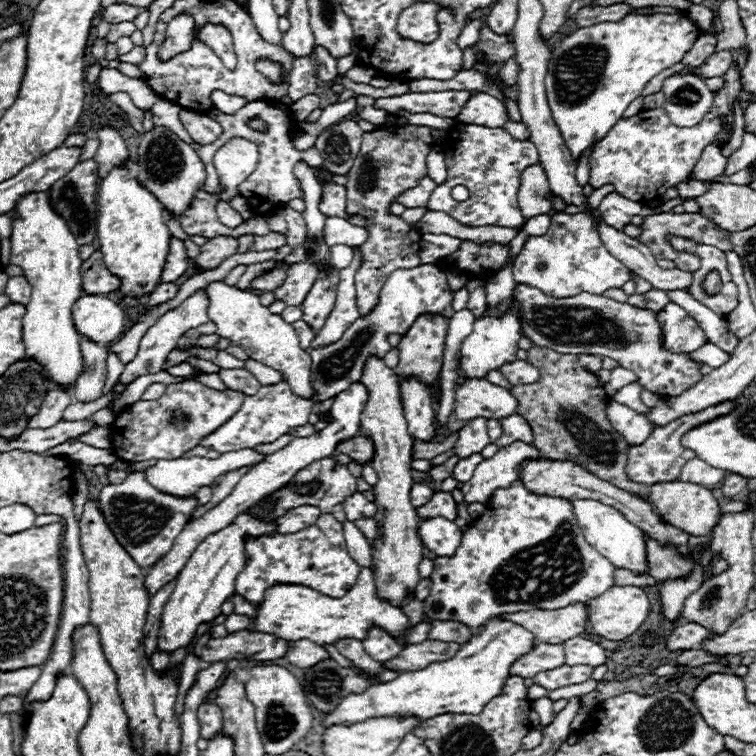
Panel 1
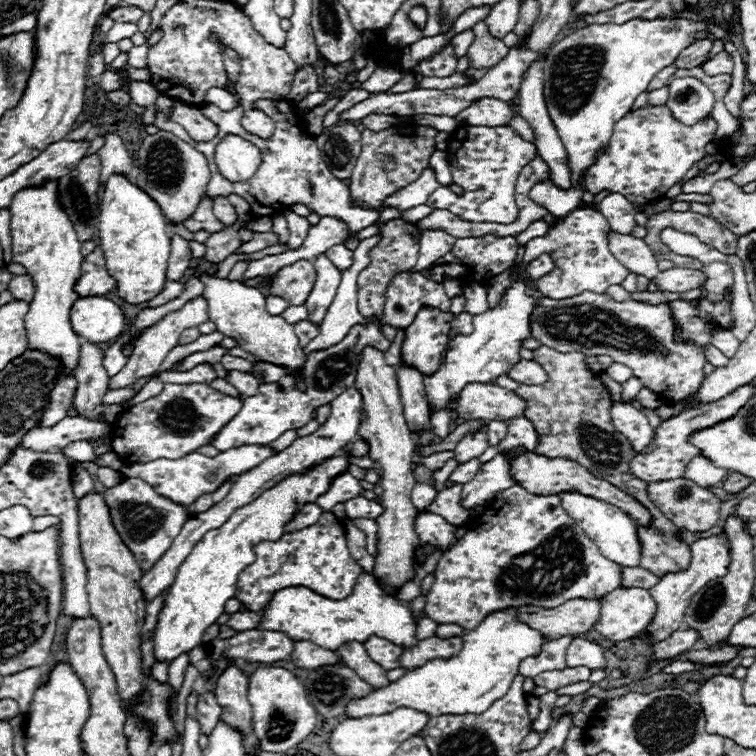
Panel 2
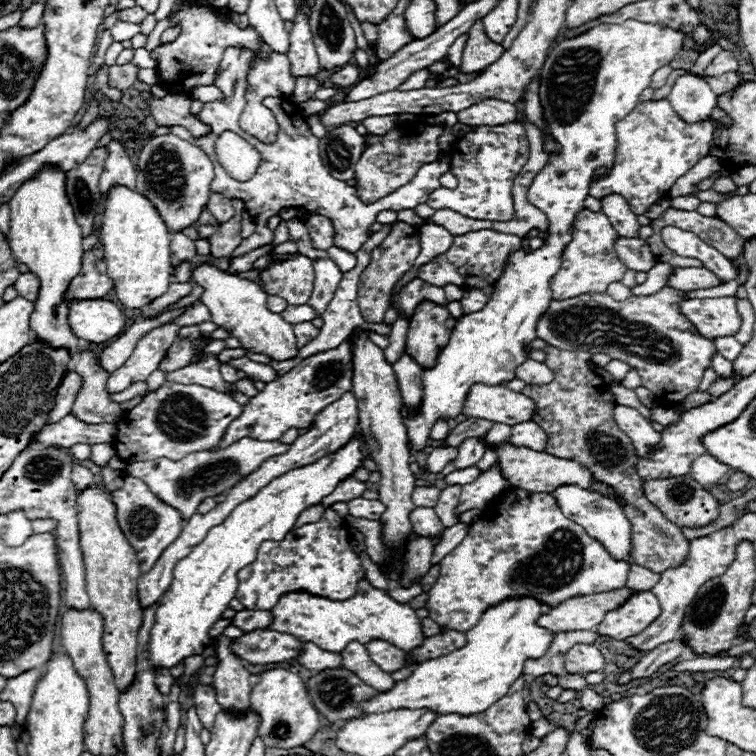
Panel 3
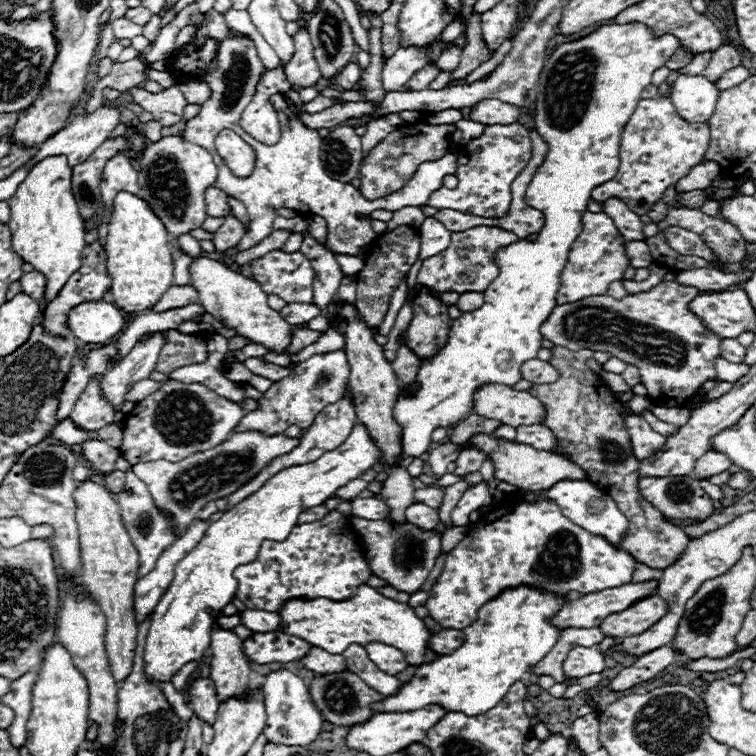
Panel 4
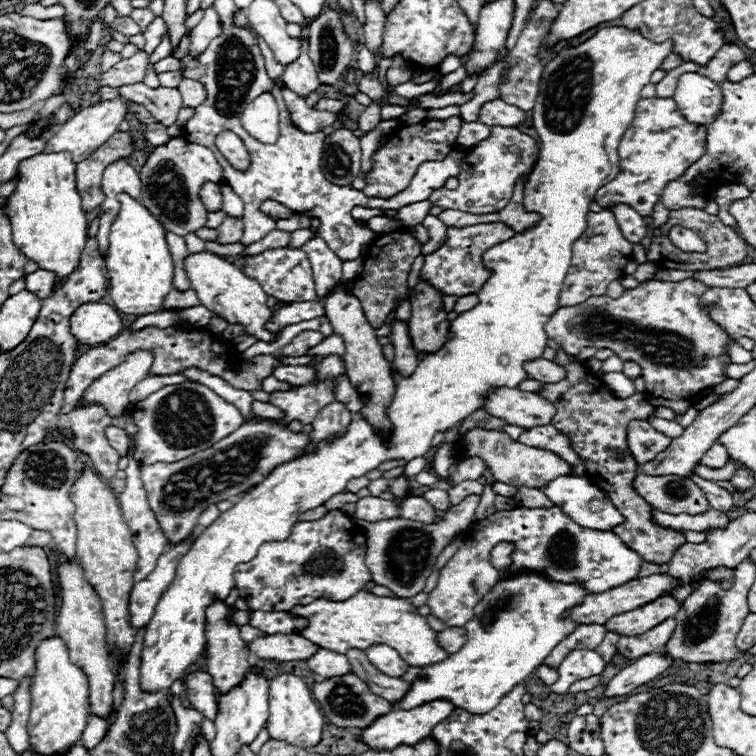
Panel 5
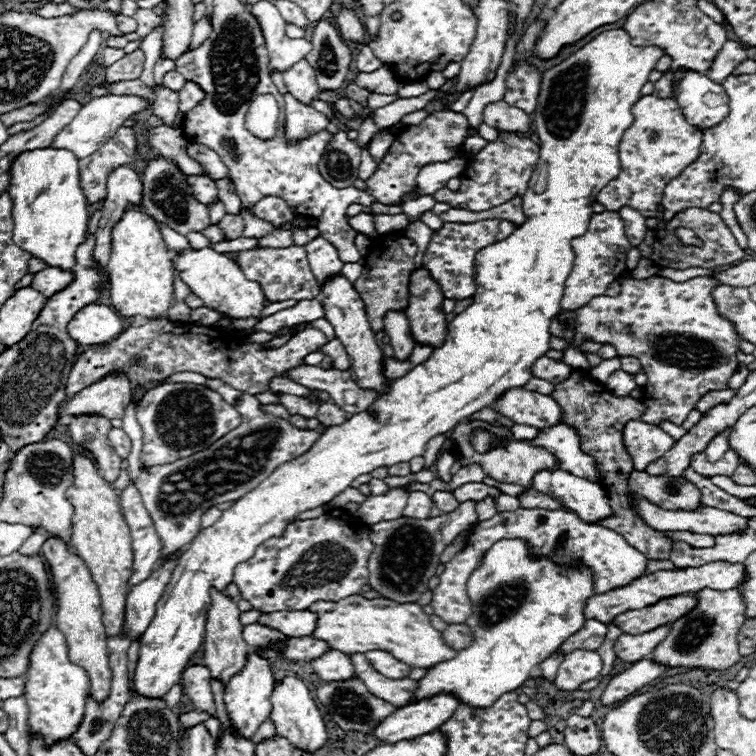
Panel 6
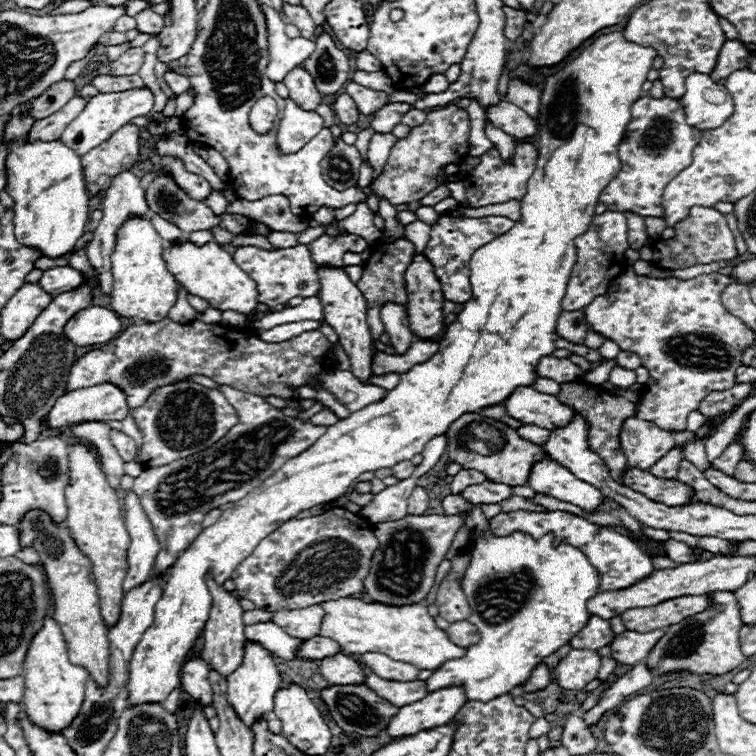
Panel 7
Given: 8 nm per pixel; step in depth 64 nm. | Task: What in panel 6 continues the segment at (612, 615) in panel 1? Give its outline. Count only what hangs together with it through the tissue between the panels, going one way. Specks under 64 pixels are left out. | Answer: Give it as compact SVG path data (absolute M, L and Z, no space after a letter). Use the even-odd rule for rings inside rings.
M670 596L668 600L658 600L656 604L640 610L628 610L614 618L614 624L624 634L642 634L654 630L662 624L676 622L680 616L690 612L696 606L692 596Z

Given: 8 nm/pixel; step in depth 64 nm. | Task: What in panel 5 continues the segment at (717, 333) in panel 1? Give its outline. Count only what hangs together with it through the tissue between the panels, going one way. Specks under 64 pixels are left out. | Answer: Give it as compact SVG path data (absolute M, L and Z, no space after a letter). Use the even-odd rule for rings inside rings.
M736 340L728 342L728 356L734 364L746 364L752 360L752 354L748 350L744 350Z

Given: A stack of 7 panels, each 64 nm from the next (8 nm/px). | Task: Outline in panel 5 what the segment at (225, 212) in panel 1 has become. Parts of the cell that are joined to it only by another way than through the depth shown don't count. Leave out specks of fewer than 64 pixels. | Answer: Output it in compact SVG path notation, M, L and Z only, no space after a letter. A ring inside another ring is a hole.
M202 186L200 200L208 208L208 212L222 210L222 192L220 192L220 186Z

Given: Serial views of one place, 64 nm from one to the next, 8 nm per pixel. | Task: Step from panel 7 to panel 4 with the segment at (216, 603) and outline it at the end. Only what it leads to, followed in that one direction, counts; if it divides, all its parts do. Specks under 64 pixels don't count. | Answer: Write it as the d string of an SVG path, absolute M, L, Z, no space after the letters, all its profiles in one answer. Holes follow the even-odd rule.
M212 626L210 634L210 678L216 686L218 700L230 700L230 698L244 698L248 694L248 674L250 674L250 662L240 652L242 640L216 626Z

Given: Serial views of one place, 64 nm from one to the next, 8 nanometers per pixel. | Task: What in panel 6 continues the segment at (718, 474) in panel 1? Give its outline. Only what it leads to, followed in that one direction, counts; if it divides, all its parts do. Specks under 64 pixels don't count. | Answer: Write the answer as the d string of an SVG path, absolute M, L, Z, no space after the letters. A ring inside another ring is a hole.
M730 428L724 430L724 432L720 432L720 434L708 444L708 448L706 448L706 460L708 460L708 462L716 462L716 460L720 460L720 458L724 456L724 452L728 450L728 434L730 434Z

